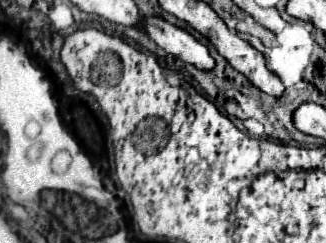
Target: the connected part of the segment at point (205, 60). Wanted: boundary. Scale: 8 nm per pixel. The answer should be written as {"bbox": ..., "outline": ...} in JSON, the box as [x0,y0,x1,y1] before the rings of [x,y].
{"bbox":[145,16,215,70],"outline":[[[147,16],[145,26],[147,26],[149,38],[155,40],[157,46],[163,48],[165,52],[181,58],[187,64],[193,64],[199,70],[215,68],[215,60],[211,58],[207,46],[197,42],[189,32],[155,16]]]}

